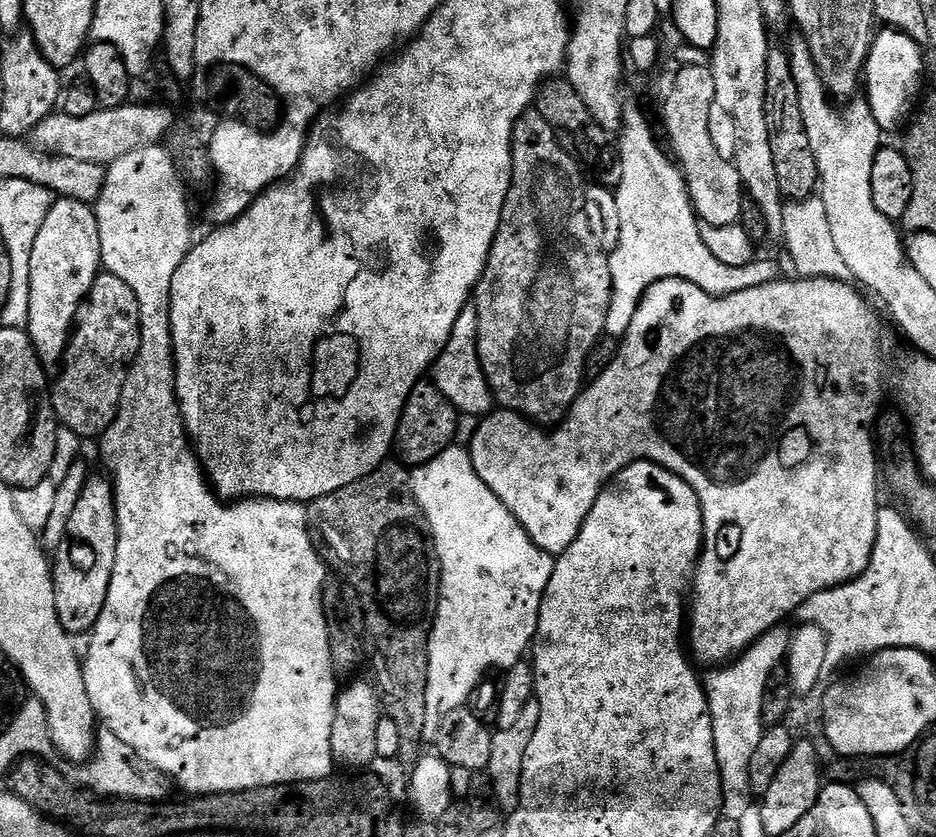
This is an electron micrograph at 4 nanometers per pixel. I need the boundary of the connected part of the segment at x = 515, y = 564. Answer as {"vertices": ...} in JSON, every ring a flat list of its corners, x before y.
{"vertices":[[453,446,442,450,438,458,434,458,428,464,421,464,411,469,412,473,412,493,420,507,420,515,426,521,426,527,430,533,430,539,434,545,434,551,437,556,437,564,440,570,440,598,439,606,436,608,435,621,432,624,431,636,428,639,428,672,427,672,427,694,426,708,427,716,431,721,438,720,441,716,461,711,471,701,471,696,479,688,485,676,493,667,506,672,514,665,523,661,529,648,535,641,538,616,541,612,541,602,545,596,546,588,553,577,554,566,556,565,553,553,543,551,537,546,530,537,528,532,514,518,514,514,496,495,489,490,486,482,478,478,478,474,472,465,472,454,467,447]]}

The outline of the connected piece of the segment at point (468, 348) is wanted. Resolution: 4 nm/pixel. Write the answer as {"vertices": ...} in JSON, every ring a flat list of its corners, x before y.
{"vertices":[[466,306,442,350,430,369,433,384,452,404,460,414,474,415,482,418,494,406,494,396,484,377,484,370,480,367,480,352,476,348,476,335,478,334,478,318,475,307]]}

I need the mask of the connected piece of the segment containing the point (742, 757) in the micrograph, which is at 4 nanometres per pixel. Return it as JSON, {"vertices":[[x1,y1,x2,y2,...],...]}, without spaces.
{"vertices":[[787,627,771,628,765,636,753,642,745,652,727,666,719,667,706,680,708,712,712,715,712,733,716,761,720,767,720,781,724,783,723,817,739,821,744,812,754,805,754,793,750,782,750,762,758,742,762,742,766,731,764,723,764,702,769,695,768,683,772,671,785,663,790,647,790,632]]}

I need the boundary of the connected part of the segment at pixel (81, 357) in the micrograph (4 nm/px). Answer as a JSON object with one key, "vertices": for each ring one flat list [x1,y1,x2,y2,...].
{"vertices":[[101,271,90,294,80,303,60,377,51,389,57,421,76,436,103,437,120,408,128,371,140,353,140,307,136,292,114,274]]}

